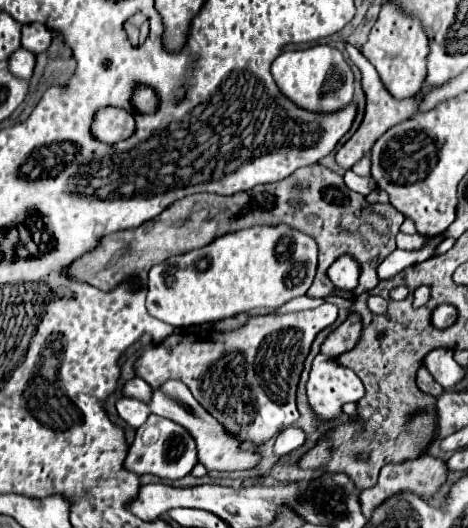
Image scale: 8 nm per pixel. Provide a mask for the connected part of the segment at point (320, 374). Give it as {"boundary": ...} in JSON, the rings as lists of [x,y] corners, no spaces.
{"boundary":[[[318,353],[312,361],[306,393],[320,419],[334,419],[344,403],[358,401],[364,395],[364,385],[352,369]]]}

